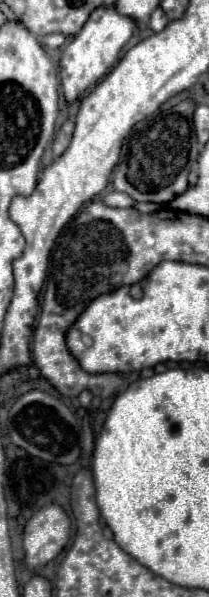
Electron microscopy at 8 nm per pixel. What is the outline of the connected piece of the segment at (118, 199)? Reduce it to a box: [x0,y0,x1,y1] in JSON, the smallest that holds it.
[102,192,134,208]

